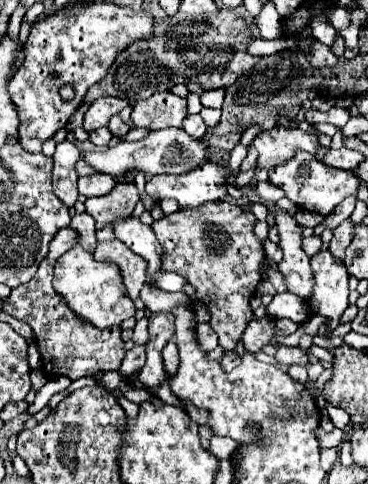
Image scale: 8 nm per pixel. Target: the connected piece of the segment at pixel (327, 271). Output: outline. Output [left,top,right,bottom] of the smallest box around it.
[307,249,349,331]

